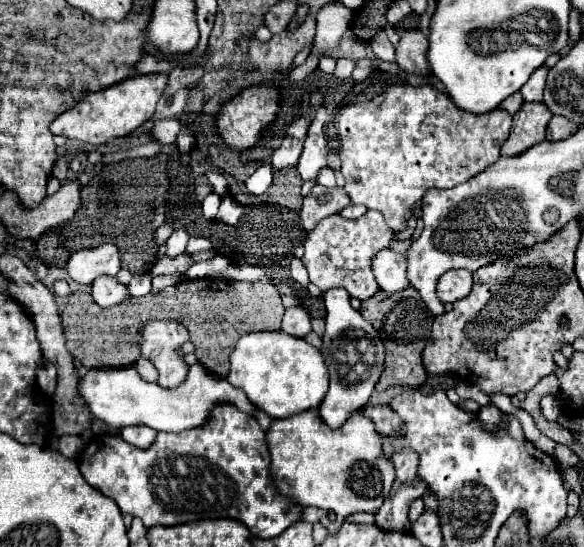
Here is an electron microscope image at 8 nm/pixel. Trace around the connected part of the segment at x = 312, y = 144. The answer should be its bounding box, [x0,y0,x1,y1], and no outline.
[296,107,329,181]

